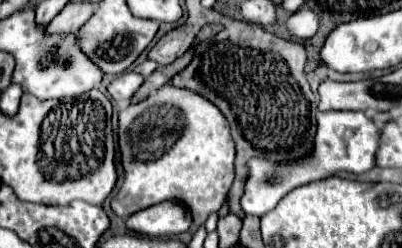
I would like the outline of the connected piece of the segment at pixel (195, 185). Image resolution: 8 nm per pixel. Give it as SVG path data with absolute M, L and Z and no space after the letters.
M171 85L161 87L159 91L151 93L145 101L129 105L119 113L119 151L125 181L117 195L111 199L111 209L121 219L127 219L129 215L157 205L161 201L177 201L189 209L193 217L191 229L199 229L211 213L217 213L221 209L235 177L235 145L223 113L201 95L195 95L193 91L175 89Z

